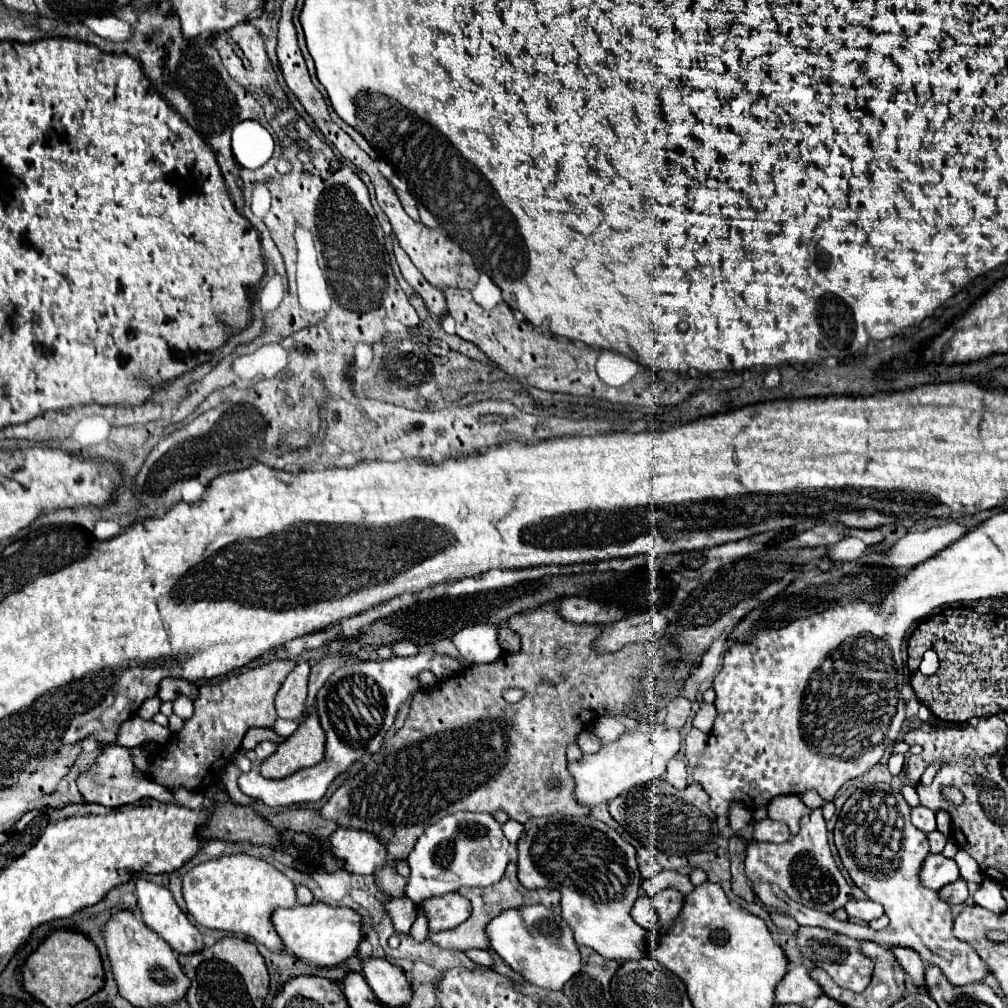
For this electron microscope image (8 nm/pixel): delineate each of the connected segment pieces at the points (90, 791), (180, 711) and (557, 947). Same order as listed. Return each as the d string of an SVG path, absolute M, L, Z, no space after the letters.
M112 743L112 745L102 749L102 753L90 765L88 771L80 773L76 783L78 783L78 789L80 789L80 793L84 795L86 801L108 805L108 807L120 807L120 805L136 803L138 799L144 799L144 797L152 797L152 799L160 799L160 801L174 801L172 793L164 785L158 785L158 783L138 783L138 777L142 779L144 775L134 765L134 757L132 757L130 749L122 747L118 743Z
M178 695L178 699L174 701L174 713L180 717L180 719L188 719L192 715L192 701L186 697L186 695Z
M524 905L502 911L486 925L486 937L492 953L538 987L562 989L564 983L580 971L580 953L572 939L572 929L556 911L544 905Z

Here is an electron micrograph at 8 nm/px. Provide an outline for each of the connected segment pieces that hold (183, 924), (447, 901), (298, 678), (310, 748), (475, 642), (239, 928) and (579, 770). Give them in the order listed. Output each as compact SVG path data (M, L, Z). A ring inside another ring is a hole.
M138 879L138 883L136 883L136 897L138 897L138 907L142 911L144 923L150 929L154 929L164 941L168 941L168 945L176 953L196 953L196 951L200 951L204 947L200 931L190 923L186 913L182 913L182 909L176 905L172 893L166 887L156 885L152 881L146 881L146 879Z
M448 893L440 897L424 899L418 909L428 917L428 931L448 931L458 927L470 917L470 903L460 893Z
M300 661L294 671L288 675L284 685L280 687L280 695L276 695L276 711L280 719L296 721L306 711L306 683L308 683L310 665Z
M316 711L308 713L298 729L278 745L276 753L262 761L260 775L268 779L284 779L298 769L314 767L324 759L324 731Z
M480 623L458 631L452 637L452 643L460 651L460 655L474 665L492 663L502 655L502 647L498 643L498 631L490 623Z
M244 853L220 857L192 867L184 875L182 891L188 913L200 925L240 933L246 937L250 935L254 941L266 945L270 951L282 951L282 939L270 923L270 915L276 907L294 907L296 891L292 881L274 865Z
M640 723L638 727L626 731L616 741L602 745L594 755L582 755L582 759L568 763L568 773L574 779L574 799L580 805L594 807L600 803L610 803L622 793L628 793L632 787L646 785L654 779L660 779L666 771L666 763L682 747L680 731L666 729L664 725Z

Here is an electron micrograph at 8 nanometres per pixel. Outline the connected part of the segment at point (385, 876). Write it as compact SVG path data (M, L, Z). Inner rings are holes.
M384 867L384 869L380 869L374 877L376 877L378 887L380 887L384 893L388 893L388 895L404 895L406 879L400 877L398 873L394 873L392 867Z

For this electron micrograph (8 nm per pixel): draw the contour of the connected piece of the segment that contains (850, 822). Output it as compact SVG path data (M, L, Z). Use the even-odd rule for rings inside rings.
M898 787L896 791L856 789L838 815L834 827L834 843L838 847L838 855L852 881L870 899L878 901L890 919L890 925L884 931L872 931L873 934L869 926L852 922L852 929L846 936L858 941L876 941L880 945L912 947L914 951L918 951L924 963L938 965L948 981L956 985L982 981L988 967L968 943L954 937L950 905L944 903L936 891L920 887L918 869L930 849L926 835L920 829L912 827L908 811L910 805L904 801ZM894 839L900 839L898 849L894 847Z

